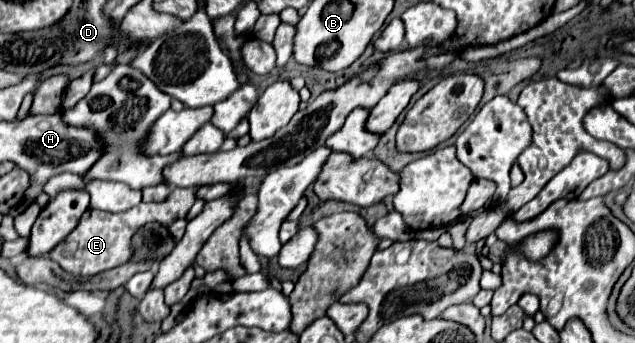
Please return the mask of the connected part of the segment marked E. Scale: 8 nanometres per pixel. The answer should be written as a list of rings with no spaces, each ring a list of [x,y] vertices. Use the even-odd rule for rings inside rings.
[[[176,187],[168,195],[168,199],[164,199],[162,203],[140,203],[124,213],[88,209],[88,211],[84,211],[78,227],[68,235],[68,239],[64,239],[64,243],[60,243],[60,247],[56,247],[56,251],[52,251],[50,259],[56,261],[62,269],[66,269],[74,275],[82,275],[82,277],[98,275],[102,271],[128,263],[132,259],[132,245],[130,245],[132,235],[146,223],[156,221],[160,225],[170,225],[176,219],[184,219],[186,213],[190,211],[192,203],[196,201],[194,193],[196,193],[196,189],[178,189]]]

